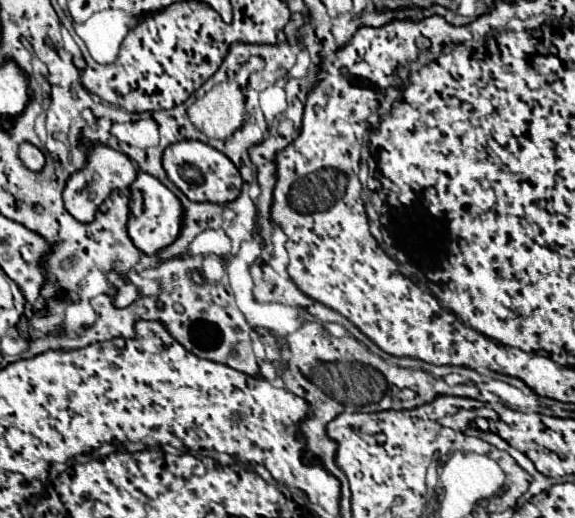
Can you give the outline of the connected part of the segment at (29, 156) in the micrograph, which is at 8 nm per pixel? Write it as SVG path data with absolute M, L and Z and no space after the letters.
M21 143L19 159L29 171L41 171L41 167L45 167L45 155L31 143Z

